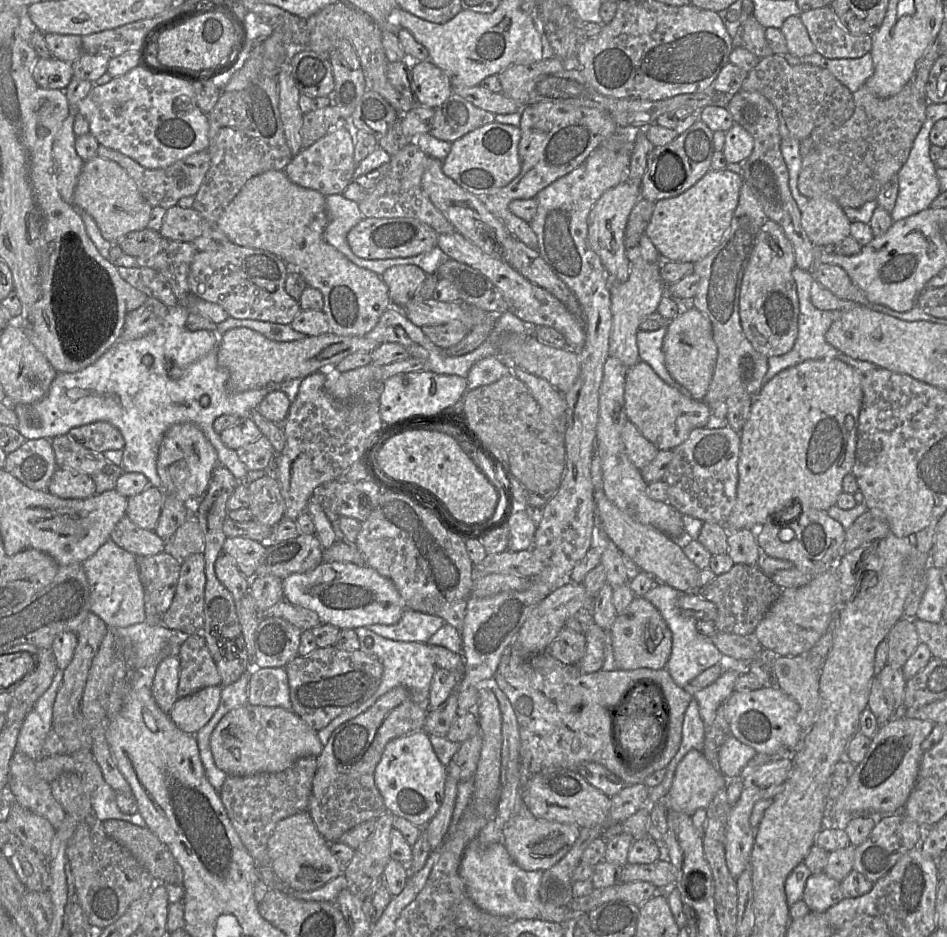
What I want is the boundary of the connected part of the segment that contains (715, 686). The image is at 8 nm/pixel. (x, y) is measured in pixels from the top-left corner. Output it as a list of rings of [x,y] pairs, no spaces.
[[[726,670],[716,681],[693,693],[693,697],[699,704],[705,732],[713,723],[718,708],[734,691],[738,676],[739,673],[736,670]]]

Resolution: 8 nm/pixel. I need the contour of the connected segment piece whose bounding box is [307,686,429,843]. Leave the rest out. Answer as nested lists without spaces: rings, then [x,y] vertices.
[[[399,686],[332,732],[317,756],[317,771],[307,808],[318,832],[328,843],[338,841],[347,830],[388,811],[375,784],[376,766],[391,740],[422,730],[428,712],[428,704],[414,702],[410,691]]]

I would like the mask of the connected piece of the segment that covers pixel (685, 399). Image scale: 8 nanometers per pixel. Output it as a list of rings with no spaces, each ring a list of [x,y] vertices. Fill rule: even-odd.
[[[642,360],[627,370],[624,402],[628,420],[658,451],[672,450],[681,444],[694,428],[705,427],[711,414],[704,401],[694,400],[669,386]]]

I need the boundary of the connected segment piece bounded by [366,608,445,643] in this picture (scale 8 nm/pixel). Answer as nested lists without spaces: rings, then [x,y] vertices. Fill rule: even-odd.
[[[406,608],[397,623],[373,624],[366,628],[394,641],[427,643],[444,623],[439,616]]]

